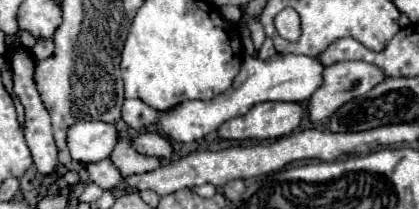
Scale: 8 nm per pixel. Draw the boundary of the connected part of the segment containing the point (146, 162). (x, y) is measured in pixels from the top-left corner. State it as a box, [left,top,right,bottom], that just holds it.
[110,135,160,177]

